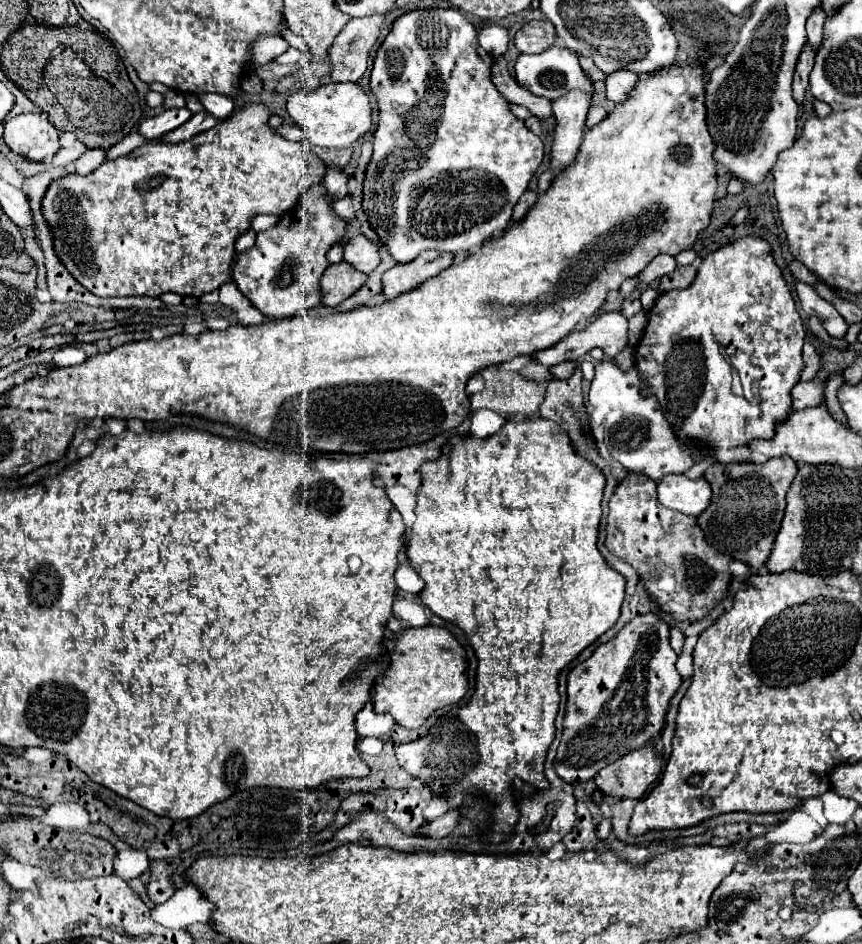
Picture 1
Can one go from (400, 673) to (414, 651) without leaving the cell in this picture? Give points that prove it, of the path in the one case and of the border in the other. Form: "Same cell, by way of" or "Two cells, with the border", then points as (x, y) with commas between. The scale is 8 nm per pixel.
Same cell, by way of (405, 661)

